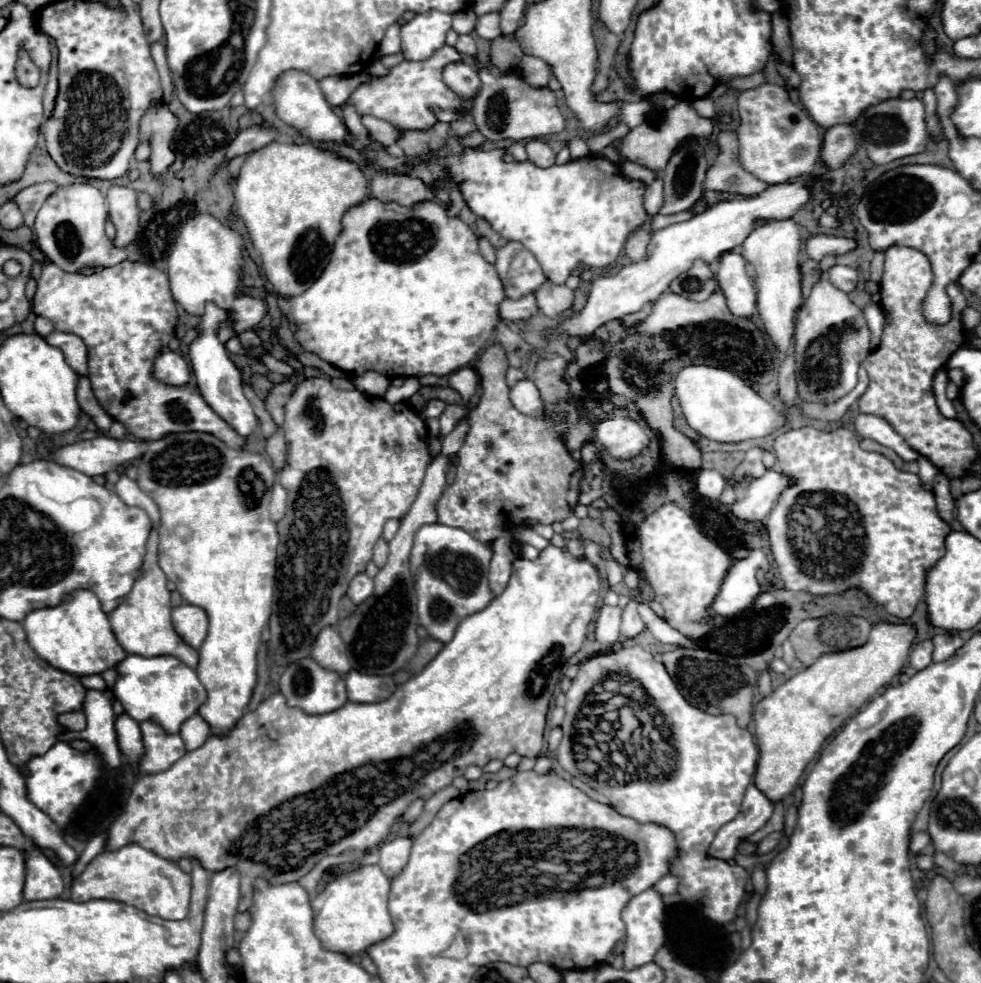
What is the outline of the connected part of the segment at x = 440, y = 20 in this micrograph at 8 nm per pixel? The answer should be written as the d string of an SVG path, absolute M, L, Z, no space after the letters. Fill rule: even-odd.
M430 10L418 14L400 30L402 54L406 60L428 60L446 42L446 32L452 28L452 16Z

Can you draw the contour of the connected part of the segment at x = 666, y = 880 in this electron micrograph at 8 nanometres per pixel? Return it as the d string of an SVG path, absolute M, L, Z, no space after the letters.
M666 874L664 878L660 878L660 880L654 884L654 890L658 890L660 894L674 894L674 892L676 892L676 886L678 886L678 878Z

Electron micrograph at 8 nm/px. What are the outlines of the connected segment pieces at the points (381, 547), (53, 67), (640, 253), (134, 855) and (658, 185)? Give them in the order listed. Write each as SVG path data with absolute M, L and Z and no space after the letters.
M380 538L380 540L376 542L376 546L374 546L374 558L372 558L372 562L374 562L378 568L382 568L386 560L388 560L388 542L386 542L384 538Z
M50 38L50 44L52 44L52 64L50 64L50 72L48 72L48 84L46 84L46 90L44 90L44 118L50 118L52 112L54 112L54 102L56 102L56 96L58 96L58 64L56 64L56 56L58 56L58 48L56 48L56 42L54 38Z
M640 228L636 230L628 242L626 242L626 256L632 260L632 262L638 262L646 256L646 248L648 248L648 242L650 242L650 232L648 228Z
M128 844L116 852L98 854L72 884L74 902L108 898L168 920L180 920L188 916L190 894L192 894L192 878L184 874L178 868L178 864L160 858L138 844Z
M658 176L648 188L646 188L646 194L644 194L644 208L650 216L658 214L660 208L664 206L664 180L662 176Z

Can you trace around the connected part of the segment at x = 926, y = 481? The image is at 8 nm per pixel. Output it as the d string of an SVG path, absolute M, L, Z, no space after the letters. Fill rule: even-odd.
M918 456L918 476L922 478L922 484L924 484L924 488L928 488L928 490L932 490L932 480L934 480L934 476L936 476L936 466L928 460L928 458L924 458L924 456Z

